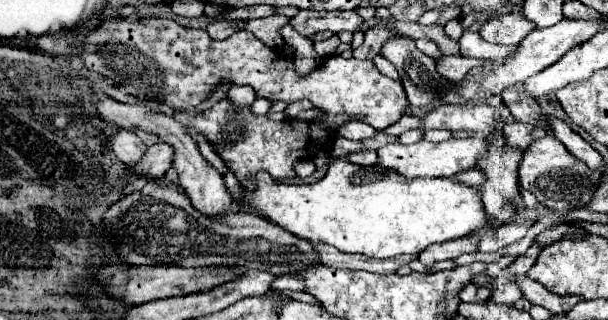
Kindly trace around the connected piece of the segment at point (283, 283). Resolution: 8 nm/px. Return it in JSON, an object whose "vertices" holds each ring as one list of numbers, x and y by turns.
{"vertices":[[292,274,277,277,270,288,272,291,285,289,303,292,306,288,304,281]]}

